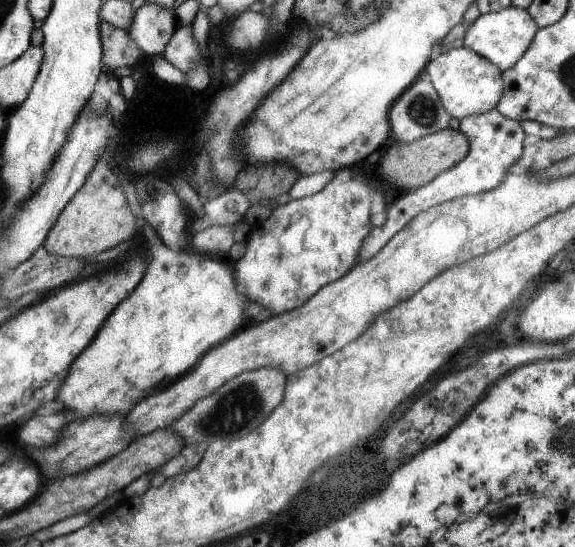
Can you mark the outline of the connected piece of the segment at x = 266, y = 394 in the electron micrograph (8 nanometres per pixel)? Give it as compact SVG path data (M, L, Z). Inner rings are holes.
M278 366L259 367L250 371L245 371L225 381L216 391L198 400L188 412L184 413L178 420L166 428L172 428L182 439L183 445L190 443L206 443L225 439L235 440L249 434L253 429L258 428L273 413L273 409L284 399L286 389L286 373Z

